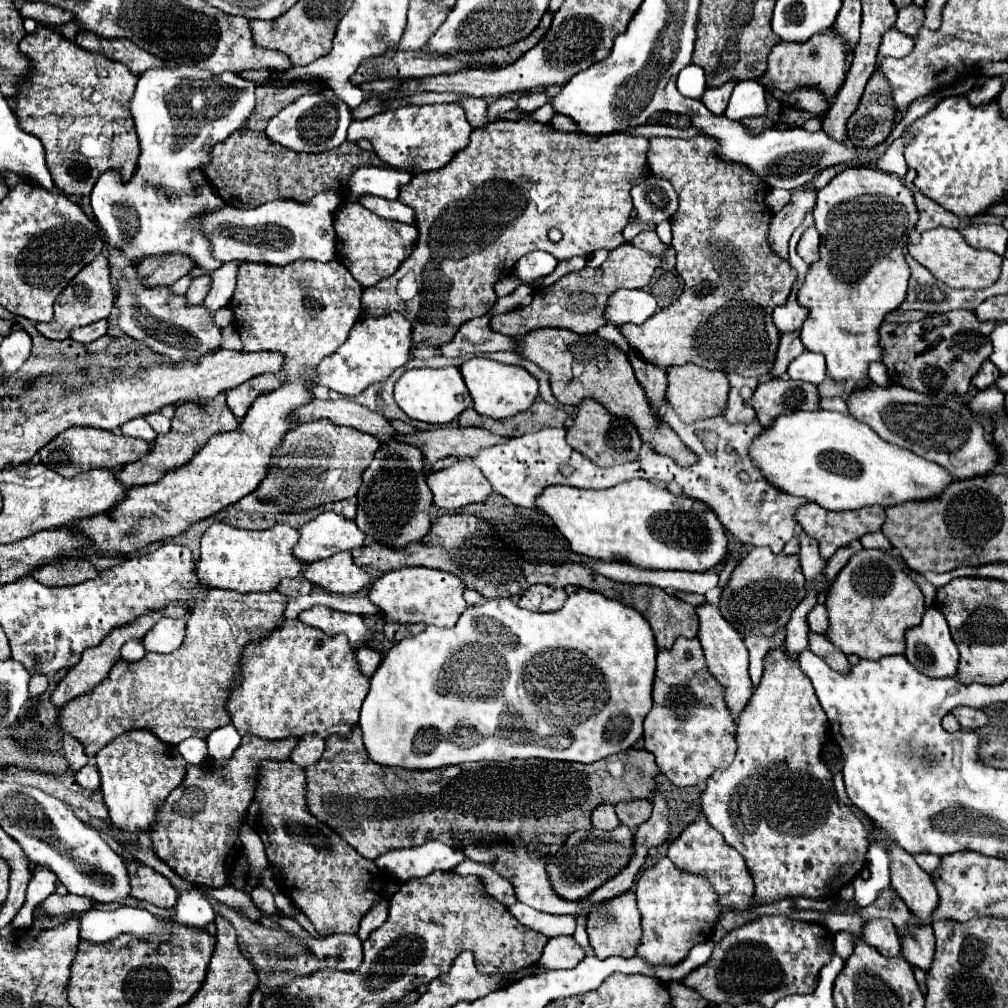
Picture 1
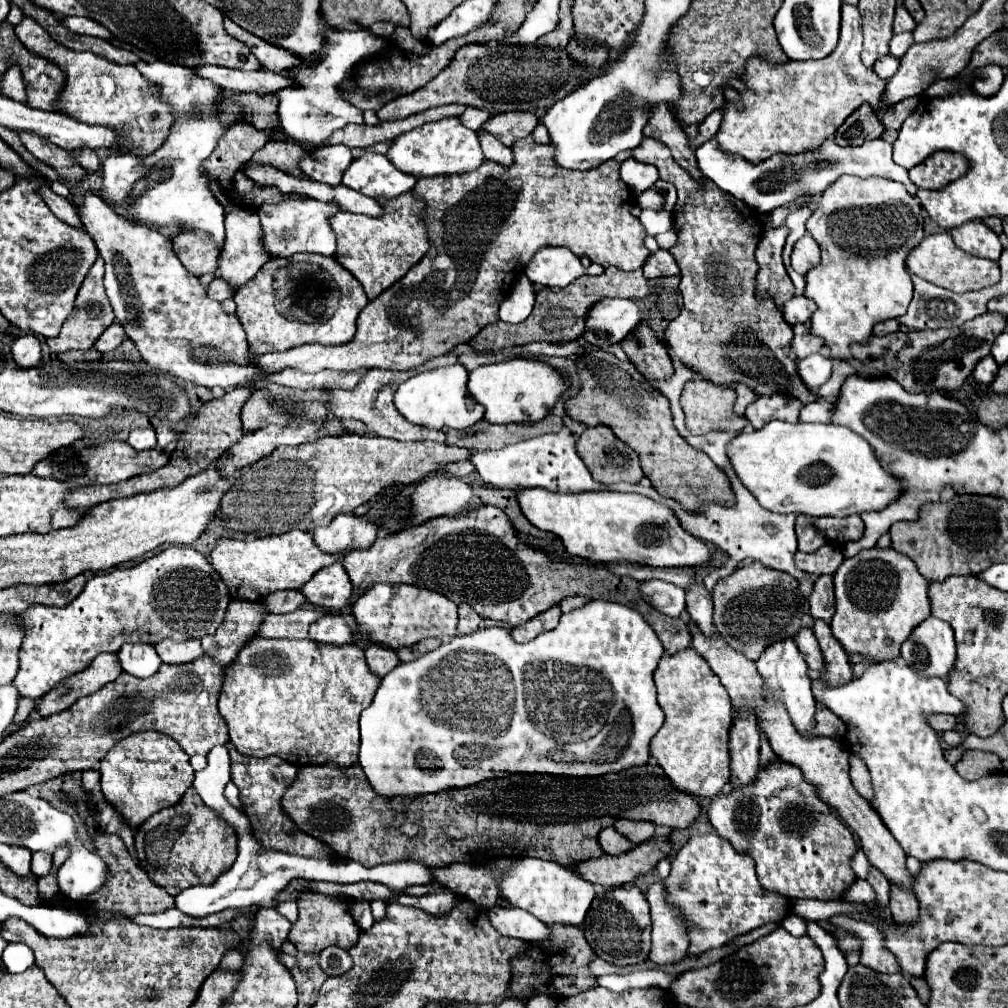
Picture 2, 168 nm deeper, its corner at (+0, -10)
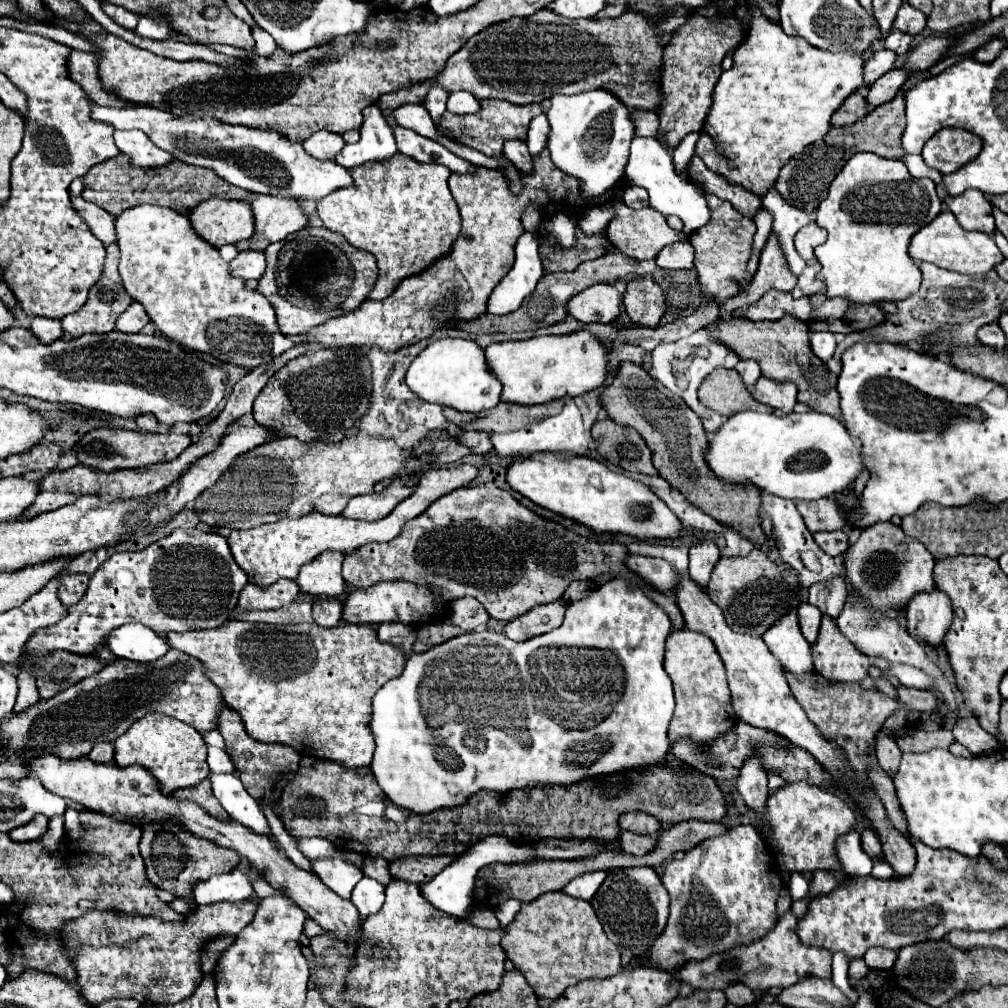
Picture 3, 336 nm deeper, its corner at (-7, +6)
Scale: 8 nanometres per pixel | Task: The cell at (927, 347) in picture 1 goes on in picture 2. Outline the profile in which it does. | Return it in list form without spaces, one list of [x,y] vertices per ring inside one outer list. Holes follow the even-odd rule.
[[[981,314],[959,328],[939,328],[921,332],[893,332],[887,336],[873,336],[867,344],[853,344],[853,358],[877,370],[879,376],[897,380],[909,392],[957,392],[977,360],[991,354],[993,340],[1003,332],[1007,318],[1001,314]]]

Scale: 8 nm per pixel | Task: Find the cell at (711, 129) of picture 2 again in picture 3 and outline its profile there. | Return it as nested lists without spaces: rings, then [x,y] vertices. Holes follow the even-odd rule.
[[[692,132],[692,134],[688,134],[688,136],[680,142],[678,148],[674,148],[672,156],[674,156],[676,172],[682,172],[682,170],[688,166],[688,162],[692,160],[692,156],[694,156],[694,146],[696,146],[698,138],[700,138],[700,132]]]

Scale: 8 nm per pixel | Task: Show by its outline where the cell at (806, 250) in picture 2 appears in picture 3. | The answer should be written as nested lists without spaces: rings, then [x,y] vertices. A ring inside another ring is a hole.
[[[810,222],[804,228],[800,228],[800,232],[794,238],[796,250],[798,250],[798,254],[806,262],[814,260],[814,248],[820,246],[820,244],[824,244],[824,240],[826,240],[826,232],[816,222]]]

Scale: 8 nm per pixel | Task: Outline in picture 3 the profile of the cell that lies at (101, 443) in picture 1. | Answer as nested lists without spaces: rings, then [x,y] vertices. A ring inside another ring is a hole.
[[[98,428],[88,432],[78,446],[74,446],[76,456],[80,458],[80,464],[100,468],[104,472],[114,472],[120,468],[144,468],[158,462],[170,462],[172,458],[178,458],[188,446],[192,444],[192,438],[188,434],[148,434],[148,432],[130,432],[130,430],[118,430],[118,428]]]

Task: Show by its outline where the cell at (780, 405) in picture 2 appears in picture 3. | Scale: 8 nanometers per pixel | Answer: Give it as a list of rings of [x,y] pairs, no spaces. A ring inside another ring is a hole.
[[[760,376],[758,384],[754,384],[752,388],[752,396],[754,400],[772,406],[776,412],[782,414],[790,414],[794,404],[796,404],[796,386],[792,382],[778,382],[766,376]]]

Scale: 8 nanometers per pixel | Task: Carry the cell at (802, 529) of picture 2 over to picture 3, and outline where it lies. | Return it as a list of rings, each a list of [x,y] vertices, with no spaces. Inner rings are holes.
[[[820,498],[820,500],[812,500],[812,502],[796,500],[796,508],[802,514],[802,518],[812,534],[822,532],[822,530],[840,530],[846,524],[844,514],[836,506],[836,502],[830,498]]]

